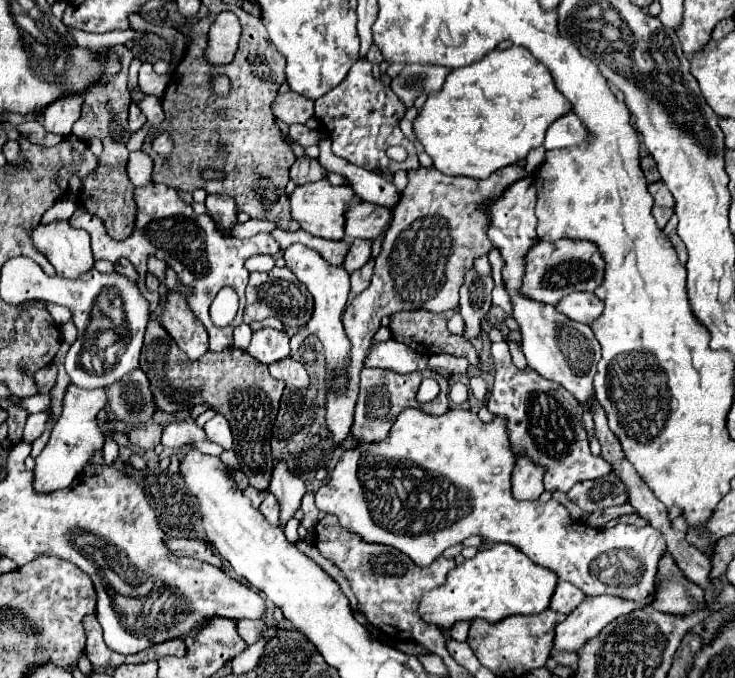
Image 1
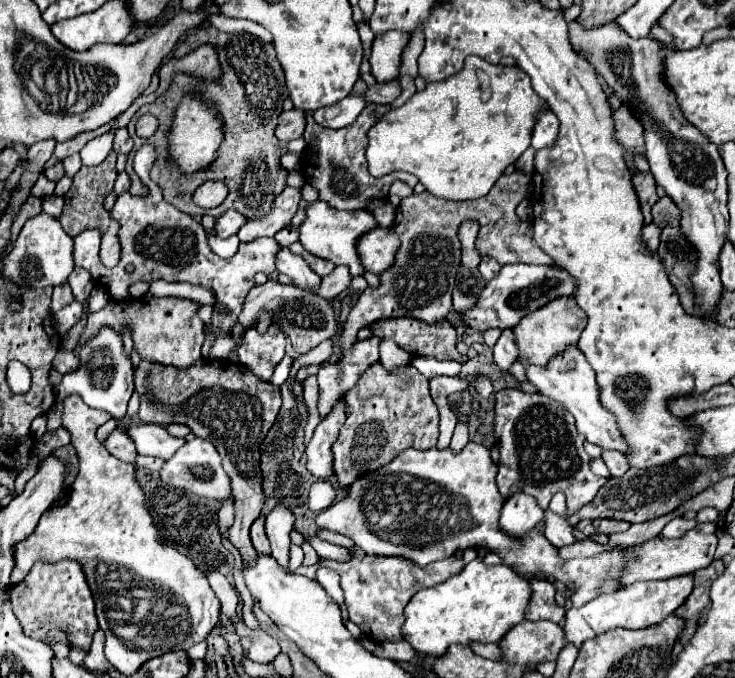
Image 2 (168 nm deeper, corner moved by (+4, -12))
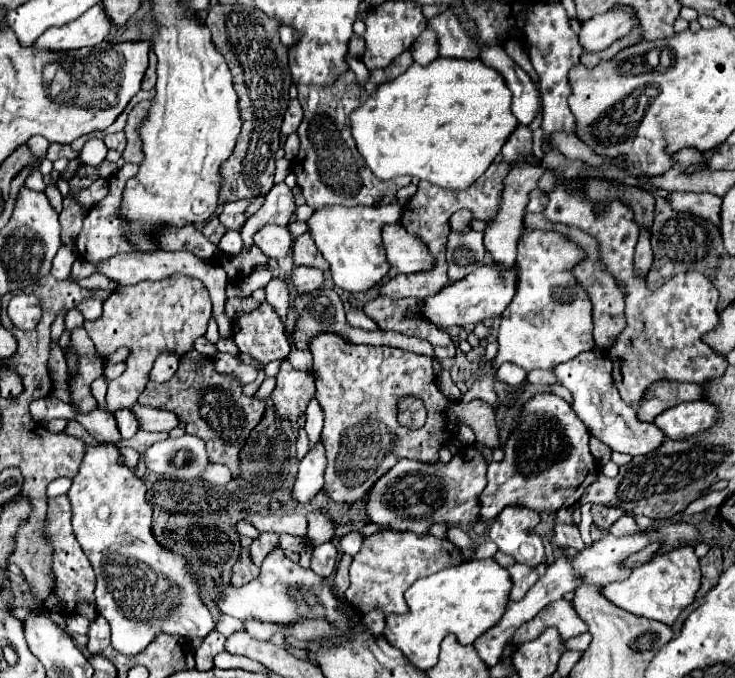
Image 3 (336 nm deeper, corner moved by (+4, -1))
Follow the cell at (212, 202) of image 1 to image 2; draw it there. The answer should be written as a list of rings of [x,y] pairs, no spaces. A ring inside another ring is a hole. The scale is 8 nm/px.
[[[227,210],[223,212],[219,218],[217,218],[217,224],[215,224],[215,232],[219,238],[229,238],[233,234],[237,234],[237,230],[245,224],[247,220],[235,212],[235,210]]]

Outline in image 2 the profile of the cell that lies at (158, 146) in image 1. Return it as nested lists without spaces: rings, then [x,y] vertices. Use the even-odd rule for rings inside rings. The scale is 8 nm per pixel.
[[[147,142],[137,150],[133,158],[133,168],[143,180],[143,184],[149,188],[149,196],[135,198],[127,192],[127,194],[117,196],[117,202],[113,206],[113,218],[119,218],[119,224],[121,224],[121,230],[119,230],[121,262],[111,270],[101,264],[99,260],[101,234],[97,230],[85,230],[73,238],[75,240],[75,260],[81,268],[85,268],[93,276],[93,280],[99,280],[99,284],[103,284],[117,302],[125,302],[131,298],[129,286],[133,282],[155,280],[155,276],[167,282],[191,282],[191,284],[207,288],[215,298],[211,328],[205,330],[205,344],[201,348],[203,356],[207,358],[215,340],[219,336],[231,334],[237,322],[237,316],[241,312],[245,294],[255,284],[253,276],[257,272],[265,272],[265,274],[275,272],[275,260],[277,260],[277,252],[281,250],[281,246],[273,238],[261,238],[261,240],[251,240],[249,244],[241,242],[239,250],[229,260],[219,258],[209,248],[207,234],[201,222],[197,222],[189,214],[177,210],[175,206],[163,200],[161,186],[149,178],[149,170],[153,168],[153,164],[155,164],[155,146]],[[129,264],[133,266],[133,272],[127,272]],[[217,306],[223,306],[227,312],[219,314]]]

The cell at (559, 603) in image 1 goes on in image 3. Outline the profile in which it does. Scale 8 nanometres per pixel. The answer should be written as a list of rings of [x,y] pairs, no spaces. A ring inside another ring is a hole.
[[[519,563],[509,565],[507,571],[511,573],[511,581],[513,581],[509,597],[513,601],[519,601],[527,593],[527,589],[541,577],[541,573],[545,573],[545,569],[547,569],[545,565],[539,565],[539,567],[527,567],[527,565],[519,565]]]

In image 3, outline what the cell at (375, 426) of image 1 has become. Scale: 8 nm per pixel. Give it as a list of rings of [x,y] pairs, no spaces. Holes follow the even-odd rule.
[[[335,333],[313,337],[313,341],[309,341],[309,351],[313,353],[317,401],[321,401],[325,413],[321,431],[321,443],[327,457],[323,491],[335,503],[351,505],[363,501],[375,481],[383,477],[397,459],[435,463],[439,459],[439,449],[453,439],[453,431],[459,422],[472,428],[477,443],[491,449],[499,447],[493,409],[479,399],[469,403],[447,399],[437,387],[431,357],[393,347],[353,345]],[[403,395],[417,395],[423,399],[427,409],[427,423],[423,429],[411,431],[397,423],[397,401]]]

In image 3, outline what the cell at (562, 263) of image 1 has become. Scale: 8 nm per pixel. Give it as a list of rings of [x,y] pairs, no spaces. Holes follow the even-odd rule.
[[[495,263],[483,265],[481,269],[475,269],[473,273],[463,277],[461,281],[445,285],[433,297],[425,297],[423,301],[419,301],[417,309],[405,311],[405,317],[425,319],[425,321],[429,321],[437,327],[443,327],[443,329],[449,329],[453,325],[471,327],[471,323],[477,325],[485,319],[499,317],[515,295],[515,283],[517,283],[517,269],[515,267],[513,269],[501,269]]]

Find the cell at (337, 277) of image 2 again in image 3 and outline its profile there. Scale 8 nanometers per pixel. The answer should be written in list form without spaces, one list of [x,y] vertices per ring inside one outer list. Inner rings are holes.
[[[295,267],[291,271],[289,279],[293,281],[293,287],[297,293],[311,293],[313,289],[317,289],[321,285],[323,271],[309,269],[309,267]]]

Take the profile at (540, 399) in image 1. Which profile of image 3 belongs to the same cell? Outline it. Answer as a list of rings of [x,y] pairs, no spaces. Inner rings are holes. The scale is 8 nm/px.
[[[535,395],[525,407],[521,409],[517,429],[511,433],[507,447],[505,447],[505,459],[501,463],[491,463],[487,469],[487,487],[481,493],[481,519],[493,521],[505,507],[527,507],[533,511],[559,511],[561,507],[575,505],[583,491],[595,481],[597,477],[597,463],[589,451],[589,431],[581,423],[579,417],[575,417],[571,405],[563,401],[557,395]]]

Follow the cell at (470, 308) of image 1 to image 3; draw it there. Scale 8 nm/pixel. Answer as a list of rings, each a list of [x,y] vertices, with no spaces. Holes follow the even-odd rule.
[[[451,229],[447,237],[447,265],[449,265],[449,281],[463,279],[473,269],[483,265],[483,233],[479,231],[467,231],[457,233]]]

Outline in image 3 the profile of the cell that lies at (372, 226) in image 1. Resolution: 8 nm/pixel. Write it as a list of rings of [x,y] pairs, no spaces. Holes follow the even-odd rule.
[[[387,225],[383,229],[383,247],[387,251],[387,261],[399,273],[419,273],[433,269],[435,261],[429,257],[429,249],[425,243],[411,233],[407,233],[401,225]]]

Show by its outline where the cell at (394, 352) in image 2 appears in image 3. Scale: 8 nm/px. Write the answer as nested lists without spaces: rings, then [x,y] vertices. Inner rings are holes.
[[[353,309],[347,313],[347,321],[353,325],[353,327],[361,327],[365,331],[377,331],[377,323],[373,319],[369,319],[361,309]]]

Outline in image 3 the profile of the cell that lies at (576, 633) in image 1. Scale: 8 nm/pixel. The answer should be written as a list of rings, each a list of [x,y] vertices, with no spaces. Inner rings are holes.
[[[685,545],[685,549],[673,549],[673,553],[661,553],[661,557],[653,557],[649,563],[633,569],[631,577],[627,577],[625,581],[605,585],[603,595],[611,603],[633,615],[655,619],[673,627],[681,611],[695,601],[695,593],[699,587],[701,587],[701,571],[697,555],[693,553],[693,545]]]

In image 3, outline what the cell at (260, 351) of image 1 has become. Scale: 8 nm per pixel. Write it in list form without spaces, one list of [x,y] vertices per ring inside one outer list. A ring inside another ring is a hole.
[[[261,303],[255,311],[243,313],[233,319],[233,331],[239,351],[259,361],[259,367],[265,367],[267,363],[285,359],[289,355],[283,323],[267,303]]]

